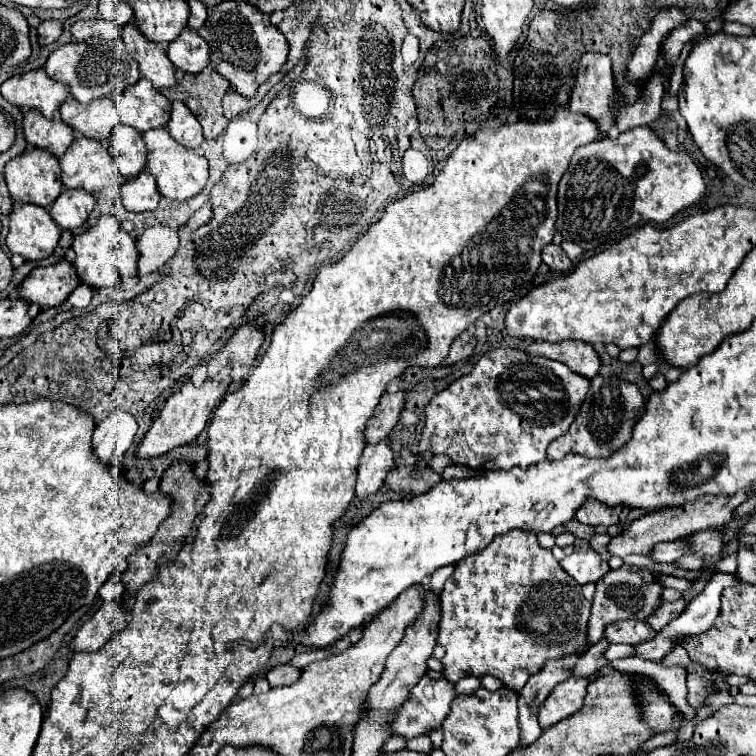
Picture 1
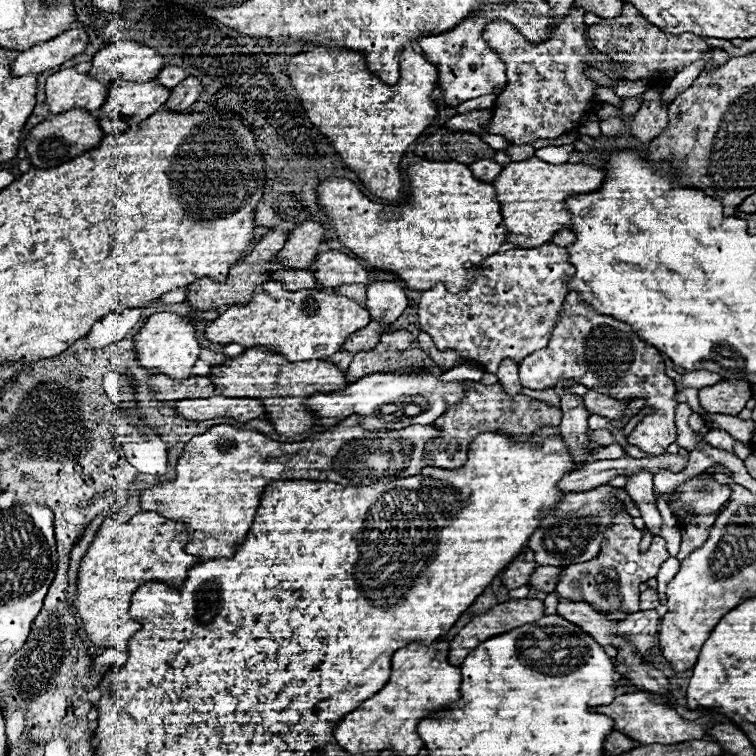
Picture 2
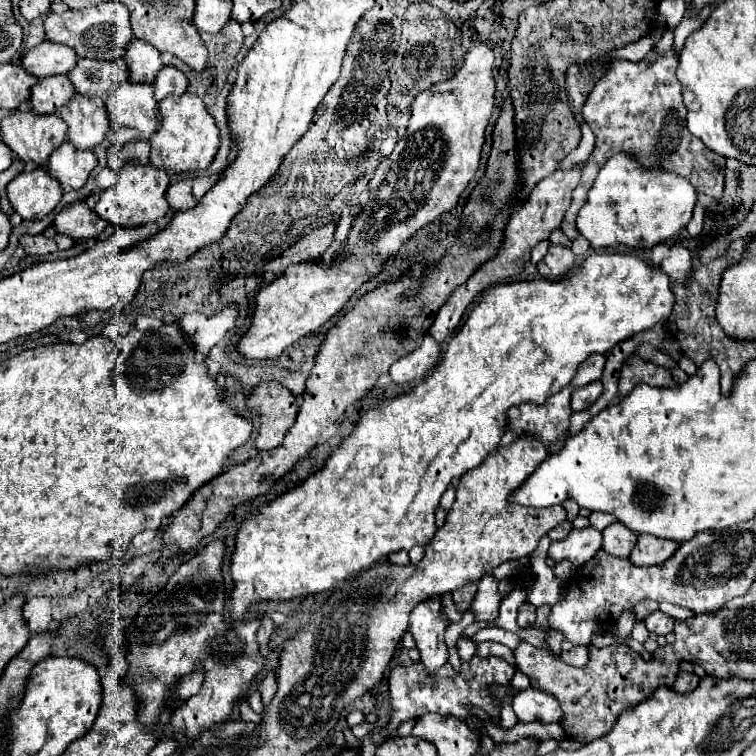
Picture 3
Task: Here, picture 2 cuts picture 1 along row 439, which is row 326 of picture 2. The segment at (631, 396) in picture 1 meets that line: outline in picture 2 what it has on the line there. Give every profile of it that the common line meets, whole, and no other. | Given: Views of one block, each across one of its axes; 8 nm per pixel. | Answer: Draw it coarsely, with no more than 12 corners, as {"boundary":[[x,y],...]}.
{"boundary":[[566,296],[550,344],[520,362],[526,388],[576,378],[654,412],[628,444],[676,442],[674,380],[628,324]]}

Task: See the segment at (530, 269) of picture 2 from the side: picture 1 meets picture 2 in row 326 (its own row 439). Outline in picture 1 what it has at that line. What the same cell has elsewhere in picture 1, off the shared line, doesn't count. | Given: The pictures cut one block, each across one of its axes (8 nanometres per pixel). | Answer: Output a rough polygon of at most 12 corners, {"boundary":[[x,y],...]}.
{"boundary":[[486,352],[426,406],[420,452],[526,470],[590,380]]}

